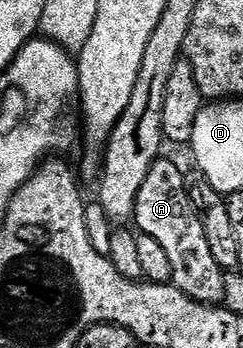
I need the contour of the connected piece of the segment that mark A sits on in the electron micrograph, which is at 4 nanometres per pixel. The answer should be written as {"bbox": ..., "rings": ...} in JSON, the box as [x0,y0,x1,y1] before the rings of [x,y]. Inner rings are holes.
{"bbox":[133,159,225,305],"rings":[[[166,159],[157,160],[153,163],[149,175],[145,175],[145,184],[141,187],[140,194],[137,195],[133,225],[139,233],[149,235],[153,239],[157,239],[157,243],[161,243],[161,248],[165,250],[165,256],[169,259],[171,268],[170,284],[185,291],[185,295],[189,295],[189,299],[200,301],[203,305],[219,305],[222,302],[225,271],[219,266],[217,259],[213,259],[209,239],[205,239],[205,227],[201,227],[201,219],[187,194],[187,177],[173,162],[166,161]]]}

